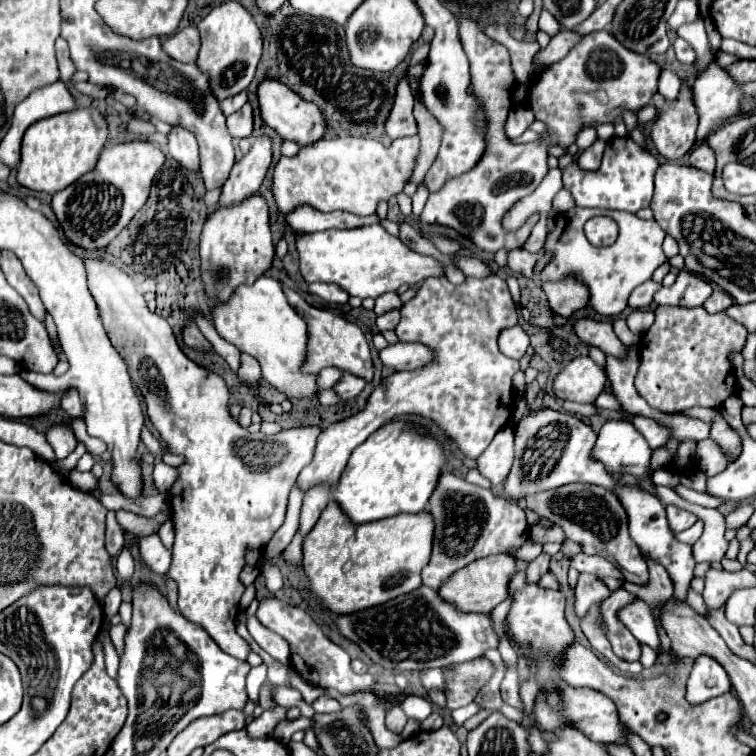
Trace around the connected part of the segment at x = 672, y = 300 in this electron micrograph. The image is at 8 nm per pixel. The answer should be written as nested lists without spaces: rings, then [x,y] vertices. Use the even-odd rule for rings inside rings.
[[[682,270],[678,274],[678,280],[670,286],[670,288],[660,288],[654,294],[654,302],[656,304],[668,304],[668,306],[686,306],[686,308],[694,308],[694,306],[702,306],[708,296],[712,294],[712,284],[702,280],[696,274],[690,274],[686,270]]]

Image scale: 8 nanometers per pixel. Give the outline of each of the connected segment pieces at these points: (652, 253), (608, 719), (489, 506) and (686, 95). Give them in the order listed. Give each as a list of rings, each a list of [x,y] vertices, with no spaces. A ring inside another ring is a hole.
[[[572,208],[566,214],[556,216],[556,228],[546,240],[546,252],[554,252],[552,262],[540,272],[540,280],[562,280],[568,274],[574,274],[590,290],[590,306],[604,316],[620,314],[628,306],[630,292],[652,278],[654,270],[662,266],[668,258],[662,252],[664,230],[656,220],[642,220],[636,214],[600,210],[600,208]],[[594,216],[608,216],[618,224],[618,238],[612,246],[592,246],[584,236],[586,220]]]
[[[560,682],[558,688],[560,688],[560,696],[564,700],[560,712],[554,712],[550,708],[544,694],[538,694],[538,698],[536,698],[534,708],[536,708],[536,718],[538,718],[538,724],[542,726],[542,730],[552,730],[552,728],[556,728],[556,724],[564,724],[566,720],[572,720],[572,724],[576,724],[576,728],[580,728],[580,732],[584,732],[594,742],[628,744],[628,728],[620,722],[616,704],[612,700],[608,700],[608,696],[604,696],[592,688],[572,688],[566,682]]]
[[[450,470],[440,472],[440,480],[432,492],[432,498],[428,500],[426,510],[432,514],[436,526],[434,526],[432,558],[430,558],[428,566],[422,570],[422,584],[430,586],[432,590],[438,590],[440,582],[446,580],[452,572],[456,572],[456,568],[464,568],[470,562],[490,556],[490,554],[510,554],[510,548],[520,548],[530,538],[524,510],[520,508],[520,504],[516,500],[506,498],[506,496],[496,496],[490,490],[484,490],[476,484],[466,482],[464,478],[454,476]]]
[[[688,84],[676,100],[666,100],[656,94],[654,106],[658,108],[658,118],[652,128],[652,142],[656,150],[668,160],[682,158],[694,144],[698,124],[698,114]]]

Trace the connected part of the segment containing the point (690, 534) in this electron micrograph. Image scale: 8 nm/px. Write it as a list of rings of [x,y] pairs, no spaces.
[[[698,520],[694,526],[690,526],[688,530],[684,530],[684,532],[680,532],[680,534],[676,534],[676,540],[680,540],[680,542],[686,542],[686,544],[694,544],[700,536],[702,536],[702,530],[704,530],[704,524]]]

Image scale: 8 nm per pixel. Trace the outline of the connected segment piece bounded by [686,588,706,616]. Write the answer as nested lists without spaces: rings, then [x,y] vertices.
[[[690,588],[690,590],[688,590],[688,594],[686,594],[686,600],[692,604],[692,608],[696,608],[696,610],[704,616],[704,612],[706,612],[706,604],[704,604],[702,594],[698,594],[698,592],[694,592],[694,590]]]

